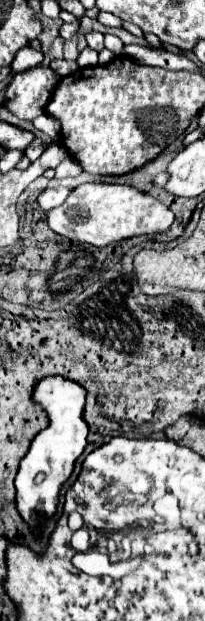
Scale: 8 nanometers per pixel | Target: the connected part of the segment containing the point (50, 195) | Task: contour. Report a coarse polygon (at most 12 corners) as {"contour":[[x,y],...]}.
{"contour":[[64,185],[42,191],[38,205],[44,211],[62,205],[70,189]]}

